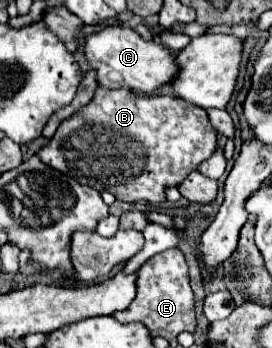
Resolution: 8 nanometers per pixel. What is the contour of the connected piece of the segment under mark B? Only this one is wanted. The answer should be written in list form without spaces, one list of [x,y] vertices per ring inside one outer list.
[[[97,88],[93,100],[83,106],[77,114],[61,122],[55,136],[37,156],[51,168],[73,176],[73,180],[95,190],[109,190],[117,200],[137,202],[145,200],[149,204],[165,202],[165,190],[179,186],[197,166],[211,158],[217,146],[217,130],[211,126],[209,116],[203,108],[189,104],[173,96],[149,96],[137,94],[129,88]]]

